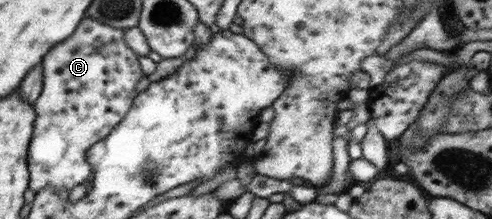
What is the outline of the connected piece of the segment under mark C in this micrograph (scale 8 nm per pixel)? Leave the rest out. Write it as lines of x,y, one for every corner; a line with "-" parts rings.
91,16
85,17
73,35
55,44
42,59
44,84
37,102
33,104
37,109
37,133
32,133
33,149
29,149
28,157
29,165
33,165
33,185
29,186
35,194
47,186
53,186
53,190
57,191
66,187
71,191
83,183
92,172
88,152
97,141
105,140
132,109
137,95
135,87
143,77
143,71
137,61
137,53
125,44
124,31

